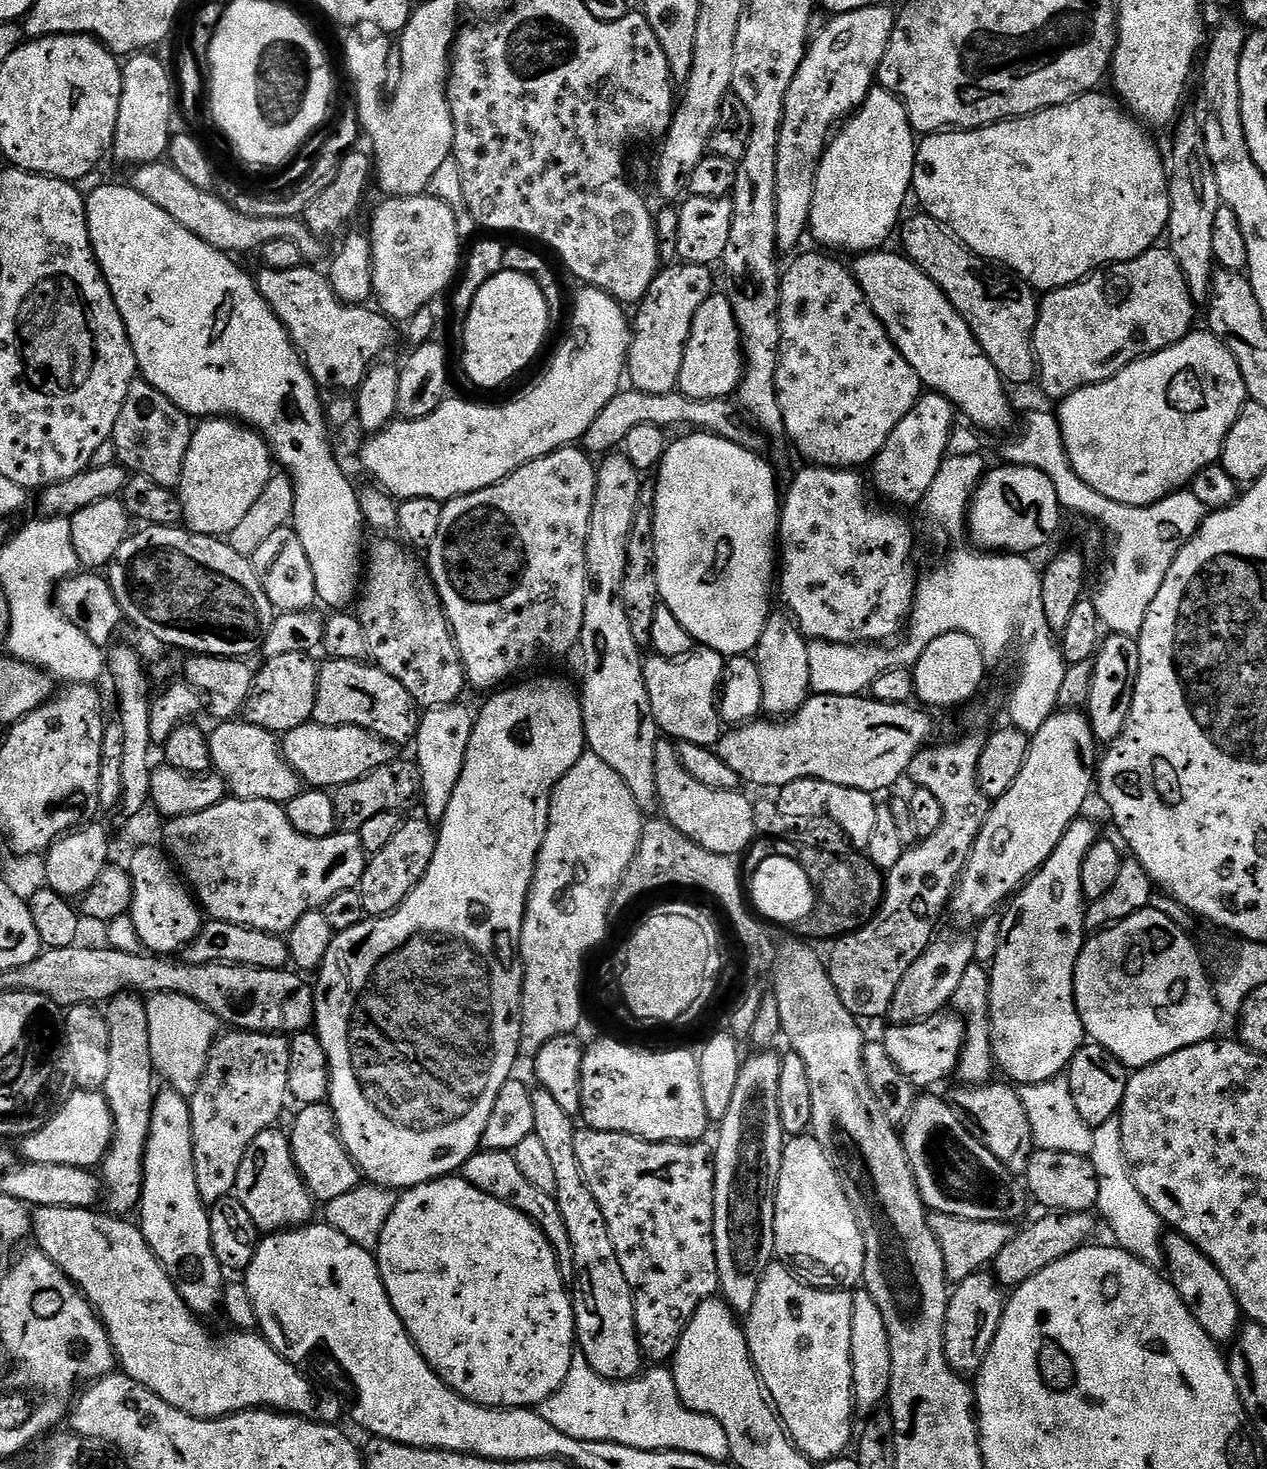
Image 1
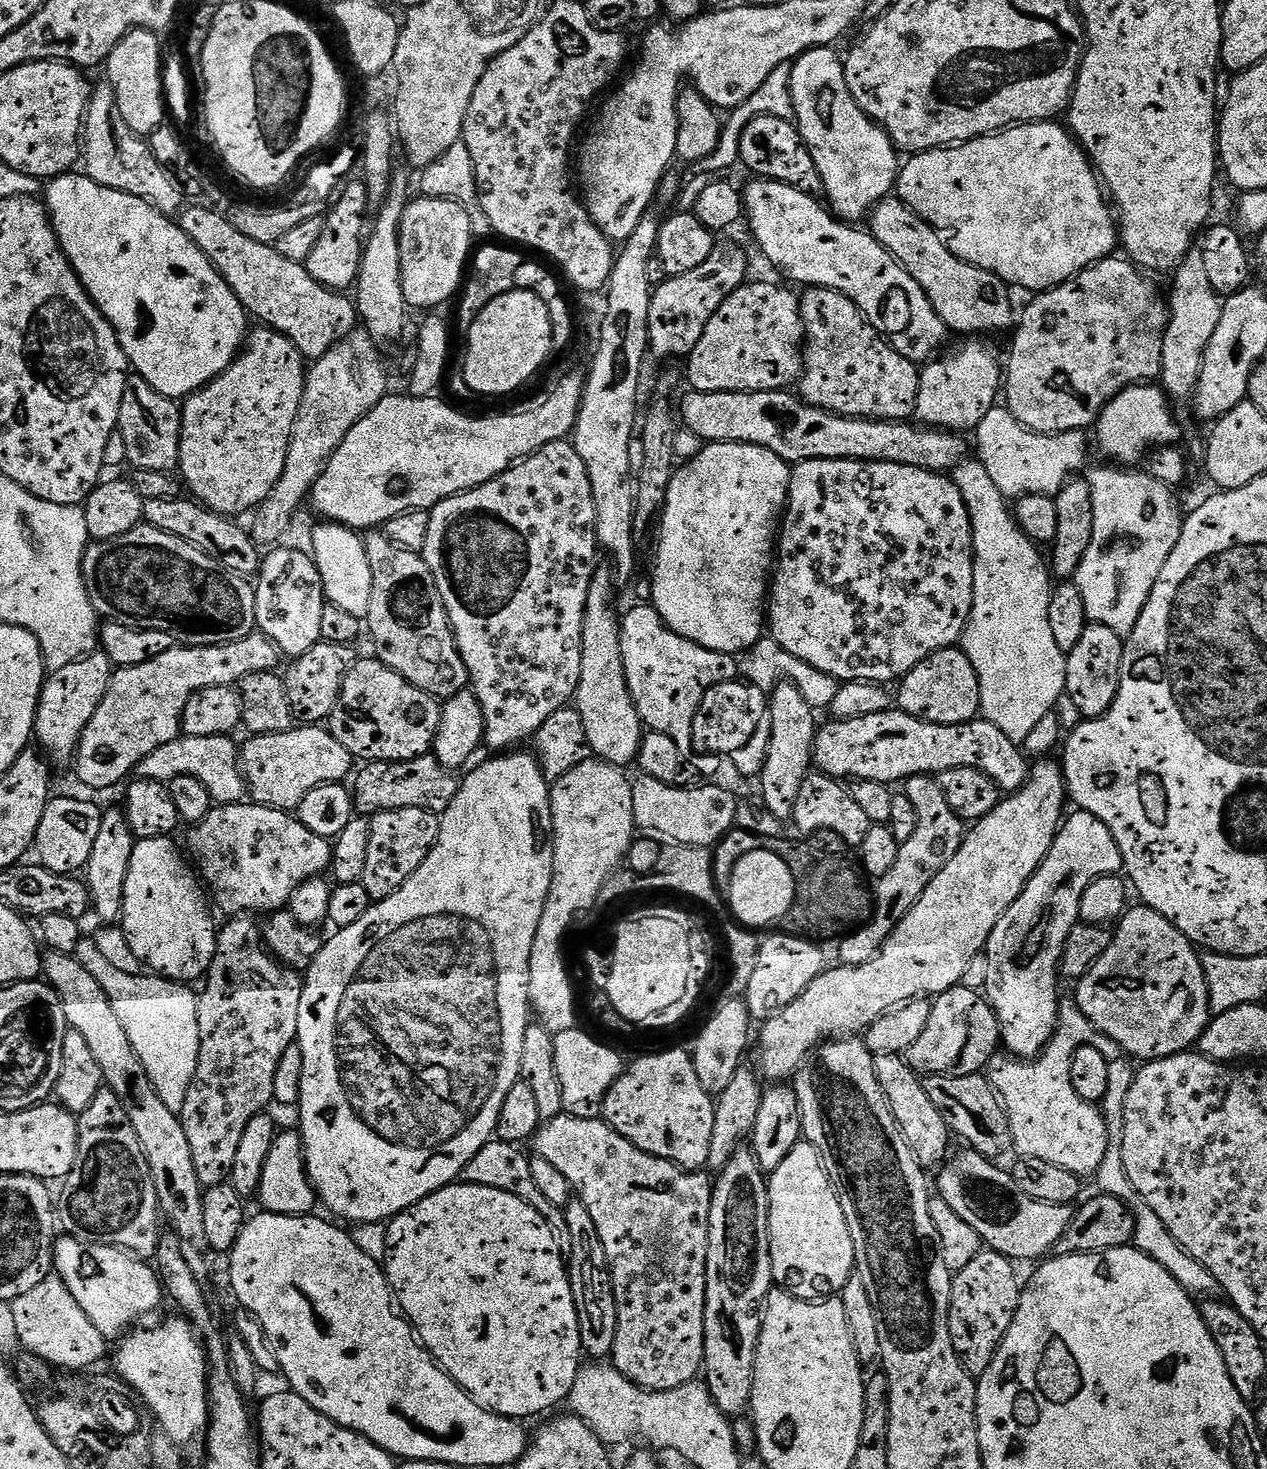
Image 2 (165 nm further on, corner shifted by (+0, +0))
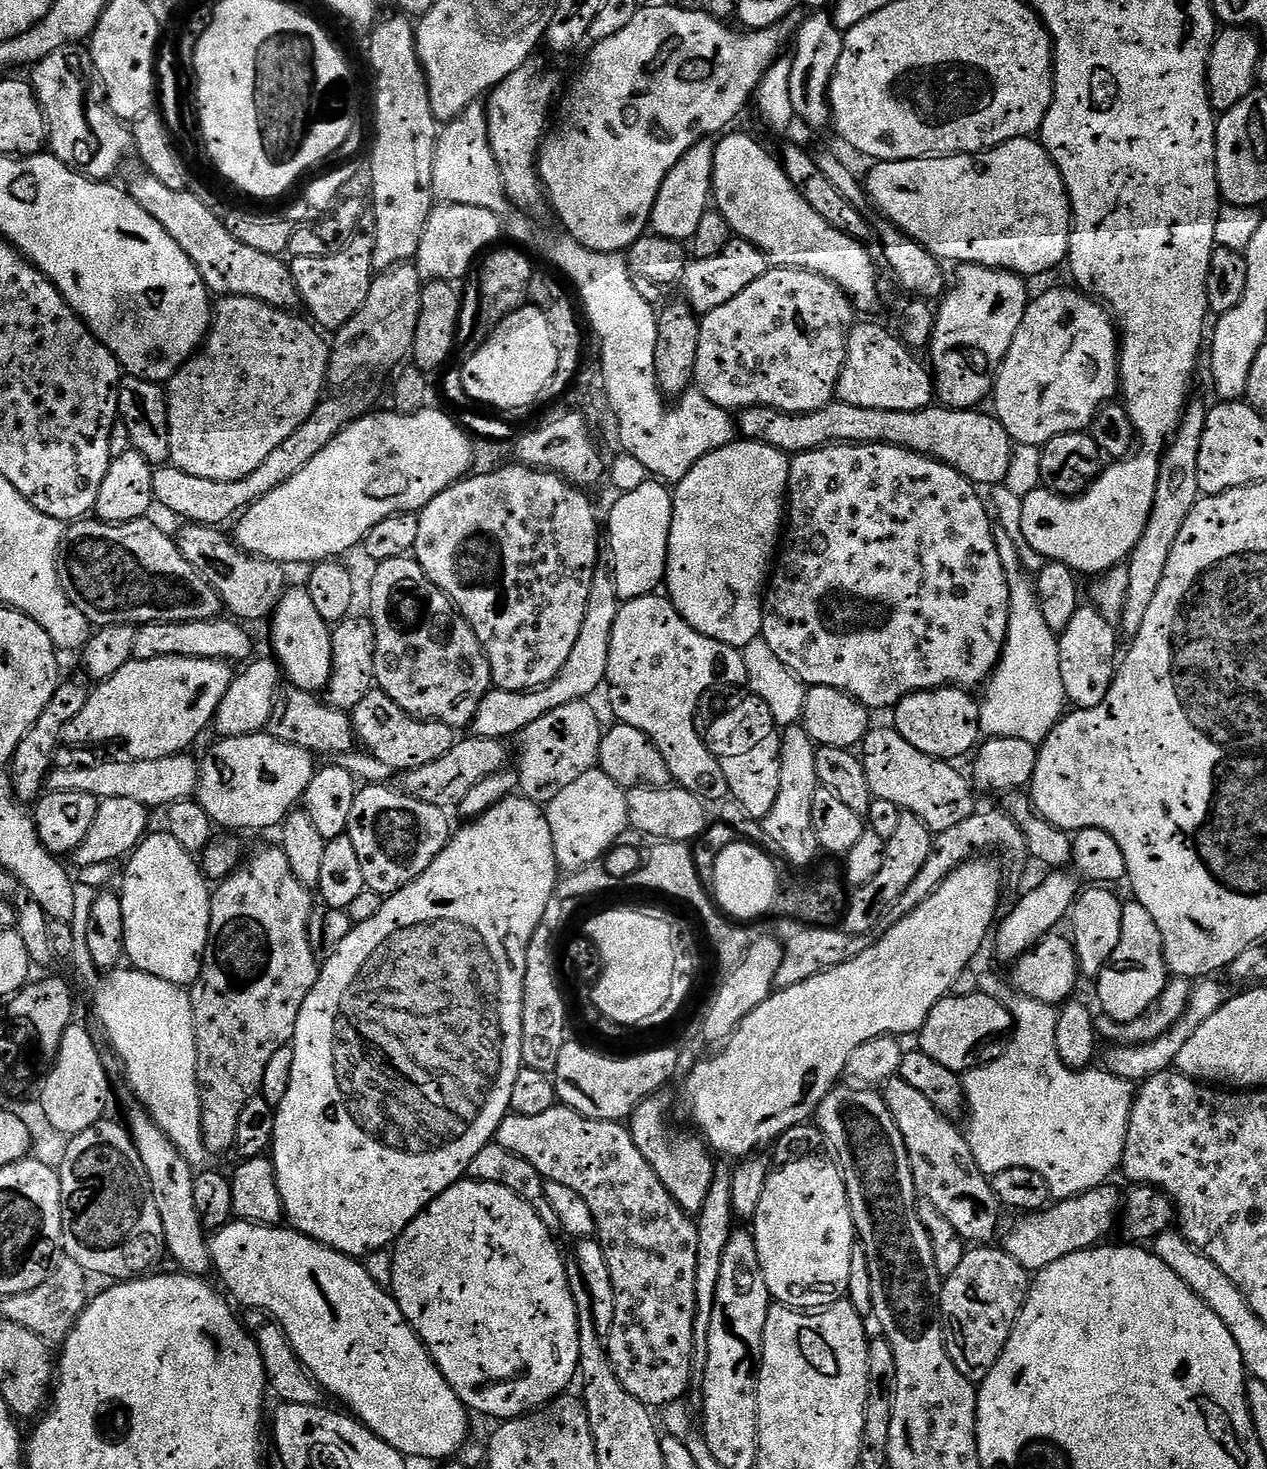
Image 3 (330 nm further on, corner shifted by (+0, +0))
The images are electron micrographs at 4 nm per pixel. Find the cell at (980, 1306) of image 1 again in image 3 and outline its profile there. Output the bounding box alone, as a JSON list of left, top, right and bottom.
[938,1246,1029,1382]

